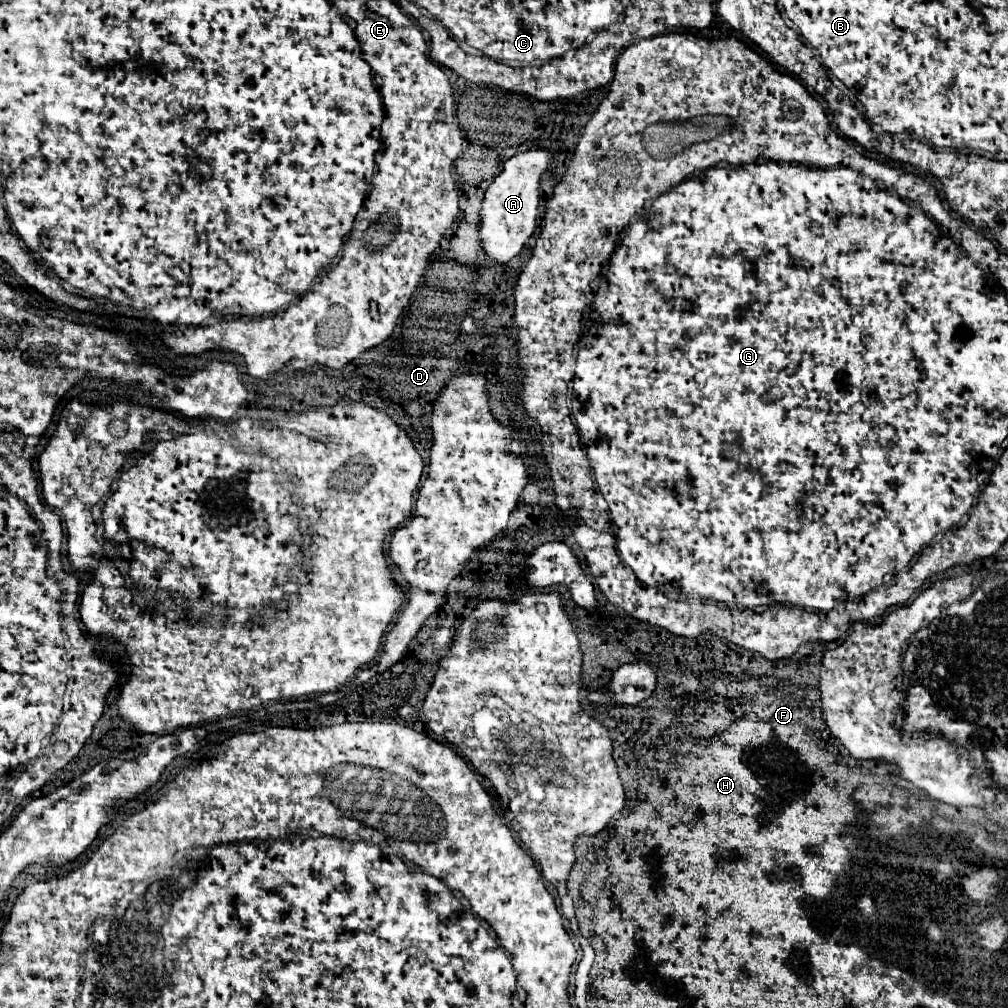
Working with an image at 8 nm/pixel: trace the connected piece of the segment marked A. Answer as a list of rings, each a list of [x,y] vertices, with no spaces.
[[[531,148],[515,154],[503,166],[503,172],[485,190],[481,208],[481,242],[493,262],[505,264],[521,252],[527,238],[535,230],[539,208],[539,184],[549,168],[555,164],[555,154],[547,148]]]

